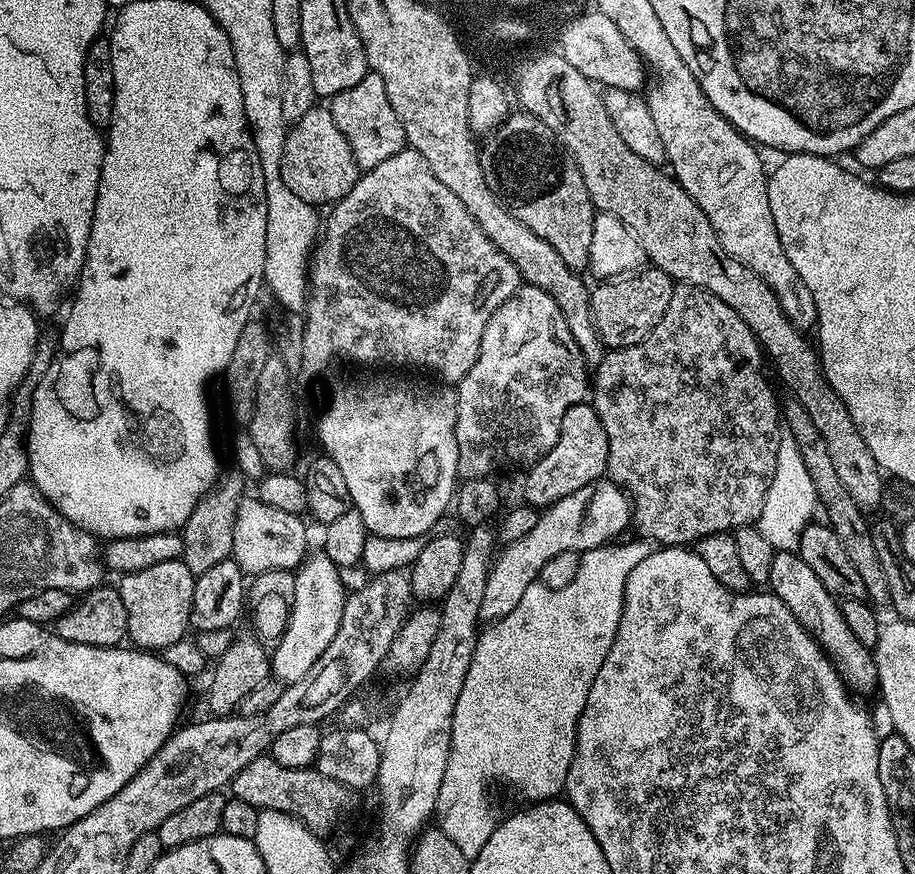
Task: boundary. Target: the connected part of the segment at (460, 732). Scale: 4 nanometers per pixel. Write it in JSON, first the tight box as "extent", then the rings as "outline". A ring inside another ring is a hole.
{"extent":[449,538,654,810],"outline":[[[632,538],[629,544],[613,542],[603,544],[583,553],[580,557],[578,574],[574,574],[574,582],[570,586],[562,586],[562,590],[550,590],[545,584],[534,583],[522,594],[518,606],[506,614],[506,618],[493,620],[479,633],[476,649],[470,660],[470,668],[466,672],[462,690],[454,704],[452,716],[452,733],[450,734],[449,760],[456,760],[456,780],[482,780],[482,810],[494,807],[495,784],[509,784],[517,788],[528,802],[539,802],[559,797],[564,792],[566,778],[570,774],[570,762],[576,753],[576,727],[580,721],[582,710],[586,706],[586,698],[590,694],[590,686],[594,686],[594,678],[598,678],[598,670],[602,670],[602,662],[606,662],[606,654],[610,654],[610,646],[614,646],[614,638],[618,634],[618,622],[624,609],[624,591],[626,578],[630,578],[630,570],[642,562],[654,550],[653,545],[643,538]]]}

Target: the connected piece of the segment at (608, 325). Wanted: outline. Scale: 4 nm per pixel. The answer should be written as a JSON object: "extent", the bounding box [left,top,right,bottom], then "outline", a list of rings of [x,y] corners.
{"extent":[591,266,674,349],"outline":[[[651,266],[641,267],[639,270],[619,278],[613,278],[597,283],[597,288],[591,289],[592,298],[592,324],[598,330],[605,349],[629,348],[658,322],[662,322],[662,314],[666,314],[666,306],[670,306],[670,298],[674,291],[674,281],[667,276],[661,268]]]}

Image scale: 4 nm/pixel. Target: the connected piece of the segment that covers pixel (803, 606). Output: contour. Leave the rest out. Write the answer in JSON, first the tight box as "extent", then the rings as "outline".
{"extent":[767,552,879,694],"outline":[[[776,552],[773,555],[767,587],[816,639],[816,645],[828,656],[829,662],[843,678],[849,691],[858,694],[877,691],[879,676],[873,649],[858,642],[858,638],[846,624],[837,597],[828,592],[826,586],[822,586],[822,582],[818,582],[818,574],[814,574],[814,570],[810,570],[810,566],[806,566],[806,562],[802,562],[802,558],[796,552]]]}

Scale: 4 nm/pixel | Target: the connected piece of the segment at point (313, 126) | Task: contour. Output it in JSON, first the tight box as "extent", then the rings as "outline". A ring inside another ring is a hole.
{"extent":[282,106,358,206],"outline":[[[314,106],[296,124],[288,129],[288,137],[282,150],[282,182],[302,198],[302,202],[313,206],[331,206],[342,199],[356,185],[358,169],[350,142],[342,138],[342,130],[334,126],[334,118],[327,107]]]}

